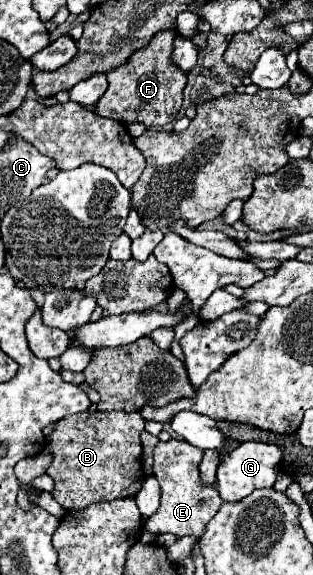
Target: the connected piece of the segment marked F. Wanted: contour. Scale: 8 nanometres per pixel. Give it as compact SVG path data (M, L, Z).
M158 33L152 39L152 45L136 51L134 57L130 57L128 63L122 65L122 69L108 71L106 77L110 85L100 97L100 101L94 105L94 113L114 119L122 125L142 123L146 127L162 127L176 119L182 107L182 91L186 87L186 77L170 61L174 39L176 33Z

